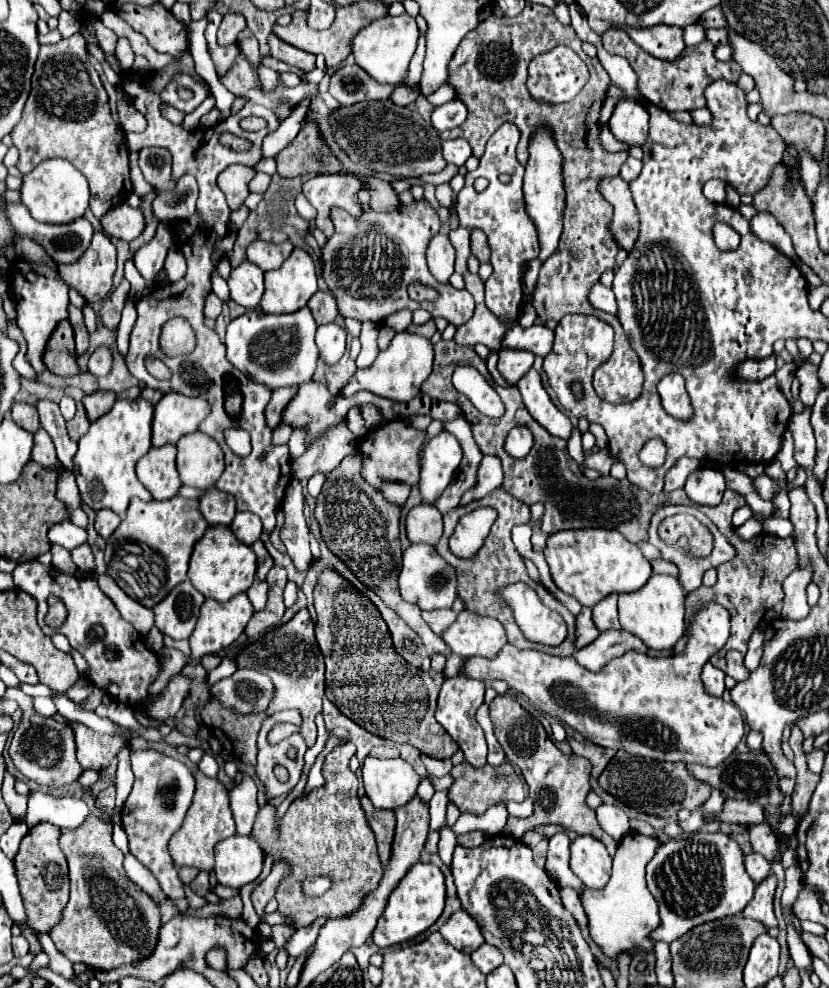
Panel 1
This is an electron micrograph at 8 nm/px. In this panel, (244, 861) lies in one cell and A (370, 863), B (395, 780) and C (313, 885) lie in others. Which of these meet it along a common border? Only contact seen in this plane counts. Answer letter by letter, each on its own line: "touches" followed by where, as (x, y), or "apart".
A: touches (259, 844)
B: apart
C: apart

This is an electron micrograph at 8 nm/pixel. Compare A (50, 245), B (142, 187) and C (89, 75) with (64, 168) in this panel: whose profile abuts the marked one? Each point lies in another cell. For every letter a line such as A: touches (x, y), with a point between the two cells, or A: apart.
A: touches (47, 222)
B: apart
C: touches (73, 166)

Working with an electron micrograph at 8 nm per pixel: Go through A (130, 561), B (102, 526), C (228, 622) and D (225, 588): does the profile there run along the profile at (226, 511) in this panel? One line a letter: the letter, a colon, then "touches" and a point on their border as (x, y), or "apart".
A: touches (201, 512)
B: apart
C: apart
D: touches (219, 524)

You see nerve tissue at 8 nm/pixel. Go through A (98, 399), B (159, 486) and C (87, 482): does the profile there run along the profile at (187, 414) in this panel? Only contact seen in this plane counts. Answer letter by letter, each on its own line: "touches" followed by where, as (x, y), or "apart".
A: apart
B: touches (164, 444)
C: touches (151, 425)

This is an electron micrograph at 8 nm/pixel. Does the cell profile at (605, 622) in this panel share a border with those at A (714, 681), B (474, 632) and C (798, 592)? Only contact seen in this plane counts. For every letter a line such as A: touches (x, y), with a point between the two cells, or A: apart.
A: apart
B: apart
C: apart

